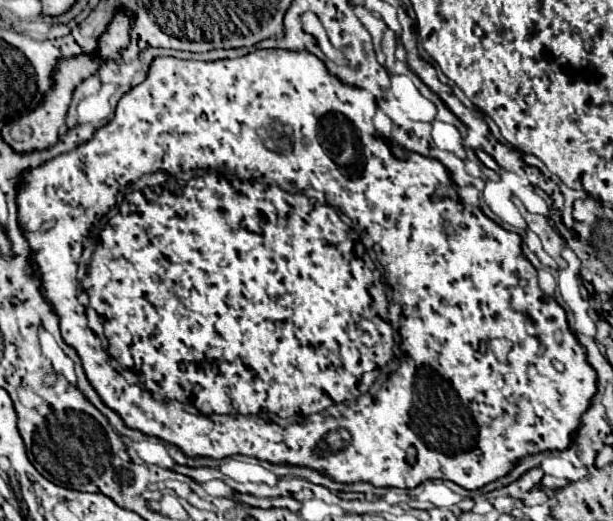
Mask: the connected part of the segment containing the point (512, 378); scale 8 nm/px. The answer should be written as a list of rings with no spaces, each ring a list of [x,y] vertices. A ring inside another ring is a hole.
[[[255,50],[255,52],[251,52],[251,54],[247,54],[247,56],[243,56],[243,58],[235,58],[235,60],[217,60],[217,62],[195,62],[195,60],[177,60],[177,58],[155,58],[155,60],[153,60],[153,64],[151,64],[151,68],[149,68],[149,74],[147,74],[147,78],[145,78],[145,82],[141,82],[141,84],[139,84],[139,86],[135,86],[135,88],[133,88],[133,90],[131,90],[131,92],[127,92],[127,94],[125,94],[125,96],[123,96],[123,98],[121,98],[121,100],[119,100],[119,104],[117,104],[117,110],[115,110],[115,118],[113,118],[113,120],[111,120],[111,122],[107,122],[107,124],[105,124],[105,126],[101,126],[101,128],[99,128],[99,130],[97,130],[97,132],[95,132],[95,136],[93,136],[93,138],[91,138],[91,140],[89,140],[89,142],[85,142],[85,144],[81,144],[81,146],[79,146],[79,148],[75,148],[75,150],[73,150],[73,152],[67,152],[67,154],[61,154],[61,156],[57,156],[57,158],[53,158],[53,160],[49,160],[49,162],[45,162],[45,164],[43,164],[43,166],[39,166],[39,168],[35,168],[35,170],[29,170],[29,172],[25,172],[25,176],[23,176],[23,178],[25,178],[25,184],[23,184],[23,186],[21,186],[21,188],[19,188],[19,196],[17,196],[17,206],[19,206],[19,224],[21,224],[21,228],[23,228],[23,232],[25,232],[25,236],[27,236],[27,240],[29,240],[29,244],[31,244],[31,248],[33,248],[33,254],[35,254],[35,256],[33,256],[33,262],[35,262],[35,264],[37,264],[37,266],[39,266],[39,272],[41,272],[41,276],[43,276],[43,290],[45,290],[45,296],[47,296],[47,300],[49,300],[49,302],[51,302],[51,304],[53,304],[53,308],[55,308],[55,312],[57,312],[57,314],[59,314],[59,320],[61,320],[61,334],[63,334],[63,340],[65,340],[65,342],[67,342],[67,344],[69,344],[69,346],[73,346],[73,348],[75,348],[75,350],[77,350],[77,354],[79,354],[79,356],[81,356],[81,362],[83,362],[83,368],[85,368],[85,374],[87,374],[87,378],[89,378],[89,382],[91,382],[91,386],[93,386],[93,388],[95,388],[95,390],[97,390],[97,394],[99,394],[99,396],[101,396],[101,400],[103,400],[103,402],[105,402],[105,404],[107,404],[107,406],[109,406],[109,408],[111,408],[111,410],[115,410],[115,412],[117,412],[117,414],[119,414],[119,416],[121,416],[121,418],[123,418],[123,422],[125,422],[125,424],[127,424],[127,426],[129,426],[129,428],[135,428],[135,430],[139,430],[139,432],[143,432],[143,434],[149,434],[149,436],[157,436],[157,438],[161,438],[161,440],[165,440],[165,442],[169,442],[169,444],[175,444],[175,446],[179,446],[179,448],[181,448],[181,450],[183,450],[183,452],[185,452],[185,454],[187,454],[187,456],[209,456],[209,458],[227,458],[227,456],[233,456],[233,454],[245,454],[245,456],[255,456],[255,458],[259,458],[259,460],[267,460],[267,462],[271,462],[271,464],[295,464],[295,466],[309,466],[309,468],[315,468],[315,470],[319,470],[319,472],[325,472],[325,474],[329,474],[329,476],[331,476],[331,478],[333,478],[333,480],[337,480],[337,482],[345,482],[345,484],[353,484],[353,482],[359,482],[359,480],[363,480],[363,482],[371,482],[371,484],[375,484],[375,486],[379,486],[379,488],[387,488],[387,486],[395,486],[395,488],[415,488],[415,486],[417,486],[417,484],[421,484],[421,482],[425,482],[425,480],[429,480],[429,478],[443,478],[443,480],[451,480],[451,482],[455,482],[455,484],[459,484],[459,486],[463,486],[463,488],[467,488],[467,490],[477,490],[477,488],[481,488],[481,486],[485,486],[485,484],[487,484],[487,482],[493,482],[493,480],[497,480],[497,478],[501,478],[501,476],[505,476],[505,474],[507,474],[507,472],[509,472],[509,470],[511,470],[511,468],[513,468],[513,464],[515,464],[515,462],[517,462],[517,460],[519,460],[519,458],[523,458],[523,456],[527,456],[527,454],[537,454],[537,452],[545,452],[545,450],[565,450],[565,448],[569,448],[569,446],[571,446],[571,434],[573,434],[573,432],[575,432],[575,430],[577,430],[577,428],[579,428],[579,424],[577,424],[577,420],[579,420],[579,418],[581,418],[581,412],[585,412],[585,408],[589,408],[589,400],[591,400],[591,396],[593,396],[593,392],[595,392],[595,382],[597,382],[597,374],[595,374],[595,372],[593,372],[593,368],[589,368],[589,364],[585,364],[585,350],[583,350],[583,348],[581,348],[581,344],[577,344],[577,338],[575,338],[575,336],[573,336],[573,334],[571,334],[571,330],[569,330],[569,326],[567,326],[567,318],[565,318],[565,310],[563,310],[563,308],[561,308],[561,306],[559,306],[559,304],[557,304],[557,302],[555,302],[555,298],[549,298],[549,296],[547,296],[547,294],[545,294],[545,292],[543,292],[543,290],[541,290],[541,288],[539,288],[539,284],[537,284],[537,270],[535,270],[535,268],[533,268],[533,266],[531,266],[531,262],[529,262],[529,260],[527,260],[527,258],[525,258],[525,256],[523,256],[523,254],[521,254],[521,238],[519,238],[519,234],[515,234],[515,232],[507,232],[507,230],[503,230],[503,228],[501,228],[501,226],[499,226],[499,224],[495,224],[495,222],[493,222],[493,220],[491,220],[491,218],[487,218],[487,216],[485,216],[485,214],[483,214],[483,212],[481,212],[481,208],[475,208],[475,206],[465,206],[465,204],[463,204],[463,202],[461,202],[461,200],[459,200],[459,198],[447,198],[447,194],[455,194],[455,192],[457,192],[457,186],[455,186],[455,184],[453,184],[453,180],[451,180],[451,178],[449,178],[449,174],[447,174],[447,170],[445,170],[445,166],[443,166],[443,164],[441,164],[441,162],[439,162],[439,160],[435,160],[435,158],[425,158],[425,156],[421,156],[421,154],[415,154],[415,152],[409,152],[409,150],[405,150],[405,148],[403,148],[403,146],[399,146],[399,144],[397,144],[397,142],[393,142],[393,140],[389,140],[389,138],[385,138],[385,136],[379,136],[379,134],[377,134],[377,130],[375,130],[375,126],[373,126],[373,116],[375,116],[375,112],[377,112],[377,106],[375,106],[375,100],[373,100],[373,94],[371,94],[371,92],[367,92],[367,90],[361,90],[361,88],[345,88],[345,84],[341,84],[341,82],[339,82],[339,80],[337,80],[337,78],[335,78],[335,76],[329,76],[329,72],[325,72],[325,64],[323,64],[323,62],[321,62],[321,60],[319,60],[319,58],[317,58],[317,56],[309,56],[309,52],[285,52],[285,50]],[[157,170],[161,170],[161,172],[165,172],[165,174],[169,174],[169,176],[171,176],[171,178],[177,178],[177,180],[179,180],[179,178],[183,178],[183,176],[185,176],[185,174],[189,174],[189,172],[197,172],[197,170],[211,170],[211,172],[219,172],[219,170],[227,170],[227,172],[231,172],[231,174],[233,174],[233,176],[229,176],[229,180],[217,180],[217,176],[209,176],[209,174],[205,174],[205,176],[201,176],[201,178],[191,178],[191,180],[189,180],[189,184],[177,184],[177,188],[167,188],[167,186],[169,186],[169,182],[167,182],[167,184],[165,184],[165,186],[161,186],[161,188],[145,188],[145,190],[143,190],[143,192],[131,192],[131,194],[127,194],[127,196],[125,196],[125,200],[123,200],[123,204],[121,204],[121,206],[119,206],[119,214],[115,214],[115,216],[113,216],[113,218],[111,218],[111,220],[109,220],[109,224],[107,224],[107,226],[105,226],[105,228],[103,228],[103,230],[101,230],[101,234],[99,234],[99,242],[97,242],[97,246],[95,246],[95,254],[93,254],[93,260],[91,260],[91,255],[92,255],[92,252],[93,252],[93,246],[90,246],[90,247],[86,247],[86,248],[85,248],[85,246],[87,246],[87,244],[89,244],[89,240],[91,240],[91,238],[93,238],[93,236],[95,236],[95,230],[97,230],[97,224],[99,224],[99,218],[101,218],[101,216],[103,216],[103,214],[107,214],[107,212],[109,212],[109,210],[111,210],[111,208],[113,208],[113,206],[115,206],[115,202],[117,202],[117,194],[119,194],[119,192],[121,192],[121,190],[123,190],[123,188],[127,188],[127,186],[131,186],[131,182],[135,182],[135,180],[137,180],[137,178],[141,178],[141,176],[145,176],[145,174],[151,174],[151,172],[157,172]],[[247,180],[267,180],[267,182],[271,182],[271,184],[277,184],[277,186],[279,186],[279,188],[265,188],[265,186],[259,186],[259,184],[257,184],[257,182],[247,182]],[[281,190],[295,190],[295,192],[306,192],[306,193],[305,193],[305,195],[306,195],[306,197],[307,197],[307,198],[305,198],[305,196],[301,196],[301,194],[287,194],[287,192],[281,192]],[[316,191],[317,191],[317,192],[321,192],[321,194],[319,194],[319,198],[316,198],[316,197],[314,197],[314,195],[311,195],[311,193],[316,193]],[[324,196],[325,196],[325,202],[327,202],[327,204],[329,204],[329,206],[335,206],[335,208],[337,208],[337,210],[339,210],[339,212],[343,212],[343,214],[345,214],[345,216],[344,216],[344,215],[342,215],[342,216],[341,216],[341,217],[340,217],[340,218],[341,218],[341,220],[342,220],[342,221],[343,221],[343,222],[344,222],[344,223],[345,223],[345,224],[346,224],[346,225],[347,225],[347,226],[348,226],[348,227],[349,227],[349,228],[347,228],[347,226],[345,226],[345,224],[343,224],[343,222],[341,222],[341,220],[339,220],[339,214],[337,214],[337,212],[333,212],[333,208],[329,208],[329,206],[321,206],[321,204],[322,204],[322,203],[323,203],[323,202],[324,202]],[[51,218],[53,218],[53,220],[57,220],[57,226],[55,226],[55,228],[51,228],[51,230],[49,230],[49,232],[39,232],[39,226],[41,226],[41,222],[45,222],[45,220],[51,220]],[[159,220],[161,220],[161,240],[155,240],[155,222],[159,222]],[[353,232],[354,232],[354,233],[355,233],[355,234],[356,234],[356,235],[357,235],[357,237],[358,237],[358,238],[359,238],[359,239],[363,239],[363,236],[362,236],[362,234],[365,234],[365,236],[367,236],[367,238],[371,238],[371,240],[375,240],[375,246],[373,246],[373,250],[375,250],[375,254],[377,254],[377,262],[379,262],[379,264],[381,264],[381,266],[383,266],[383,274],[385,274],[385,280],[387,280],[387,284],[389,284],[389,286],[391,286],[391,290],[393,290],[393,298],[391,298],[391,300],[393,300],[393,302],[397,302],[397,306],[396,306],[396,305],[395,305],[395,304],[391,304],[391,306],[390,306],[390,307],[389,307],[389,308],[388,308],[388,316],[389,316],[389,322],[390,322],[390,324],[391,324],[391,325],[392,325],[392,326],[393,326],[393,328],[394,328],[394,329],[396,329],[396,330],[398,330],[398,329],[399,329],[399,336],[401,336],[401,346],[399,346],[399,348],[401,348],[401,352],[403,352],[403,358],[401,358],[401,366],[397,366],[397,370],[395,370],[395,372],[391,372],[391,374],[389,374],[389,378],[387,378],[387,380],[385,380],[385,382],[383,382],[383,386],[381,386],[381,388],[379,388],[379,390],[377,390],[377,392],[375,392],[375,394],[373,394],[373,396],[365,396],[365,398],[361,398],[361,394],[363,394],[363,392],[367,392],[367,390],[369,390],[369,388],[371,388],[371,384],[373,384],[373,372],[379,372],[379,368],[381,368],[381,366],[385,366],[385,364],[387,364],[387,360],[389,360],[389,352],[393,352],[393,344],[395,344],[395,334],[393,334],[393,332],[391,332],[391,330],[389,330],[389,322],[387,322],[387,312],[385,312],[385,308],[387,308],[387,304],[389,304],[389,300],[387,300],[387,298],[385,298],[385,286],[383,286],[383,284],[385,284],[385,282],[383,282],[383,276],[381,276],[381,272],[377,272],[377,270],[375,270],[375,268],[373,268],[373,264],[371,264],[371,258],[369,258],[369,256],[367,256],[367,250],[365,250],[365,248],[363,248],[363,244],[361,244],[361,242],[359,242],[359,240],[357,240],[357,238],[355,238],[355,234],[353,234]],[[90,260],[91,260],[91,264],[89,264],[89,270],[87,270],[87,274],[89,274],[89,276],[87,276],[87,280],[83,280],[83,282],[79,282],[79,280],[77,280],[77,278],[78,278],[78,279],[82,279],[82,278],[84,278],[84,277],[85,277],[85,271],[86,271],[86,266],[87,266],[87,265],[88,265],[88,263],[89,263],[89,262],[90,262]],[[88,302],[89,302],[89,306],[91,306],[91,308],[95,308],[95,310],[97,310],[97,312],[99,312],[99,314],[101,314],[101,316],[103,316],[103,324],[105,324],[105,336],[107,336],[107,339],[106,339],[106,338],[105,338],[105,336],[104,336],[104,327],[103,327],[103,324],[102,324],[102,323],[101,323],[101,321],[100,321],[100,317],[99,317],[99,315],[98,315],[98,314],[97,314],[97,312],[96,312],[96,311],[95,311],[95,310],[92,310],[92,309],[91,309],[91,308],[88,308]],[[497,336],[499,336],[499,338],[501,338],[501,336],[503,336],[503,338],[507,338],[507,340],[511,340],[511,344],[513,344],[513,348],[511,348],[511,352],[509,352],[509,354],[507,354],[507,362],[509,362],[509,366],[511,366],[511,368],[515,368],[515,370],[511,370],[511,368],[509,368],[509,366],[507,366],[507,362],[505,362],[505,364],[501,364],[501,362],[497,362],[497,358],[495,358],[495,356],[493,356],[493,352],[491,352],[491,348],[489,348],[489,342],[491,342],[491,338],[497,338]],[[140,380],[141,380],[141,384],[143,384],[143,386],[145,386],[145,388],[147,388],[147,390],[149,390],[149,392],[151,392],[151,394],[155,394],[155,396],[161,396],[161,398],[165,398],[165,400],[173,400],[173,402],[181,402],[181,404],[185,404],[185,405],[184,405],[184,407],[185,407],[185,409],[186,409],[186,410],[187,410],[187,411],[188,411],[188,412],[185,412],[185,410],[181,410],[181,406],[175,406],[175,404],[173,404],[173,402],[165,402],[165,400],[155,400],[155,398],[153,398],[153,396],[151,396],[151,394],[149,394],[149,392],[145,392],[145,388],[141,388],[141,386],[139,386],[139,384],[140,384]]]

